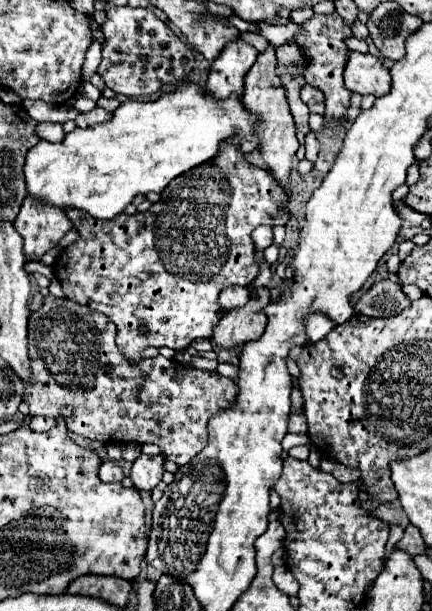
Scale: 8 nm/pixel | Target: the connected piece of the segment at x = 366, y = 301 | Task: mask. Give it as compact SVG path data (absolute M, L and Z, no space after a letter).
M380 280L374 284L358 302L356 302L356 312L364 316L396 316L402 310L410 308L410 298L402 292L402 288L390 280Z

